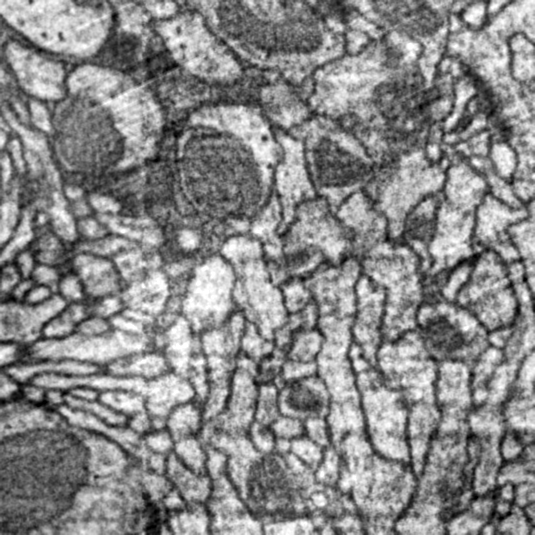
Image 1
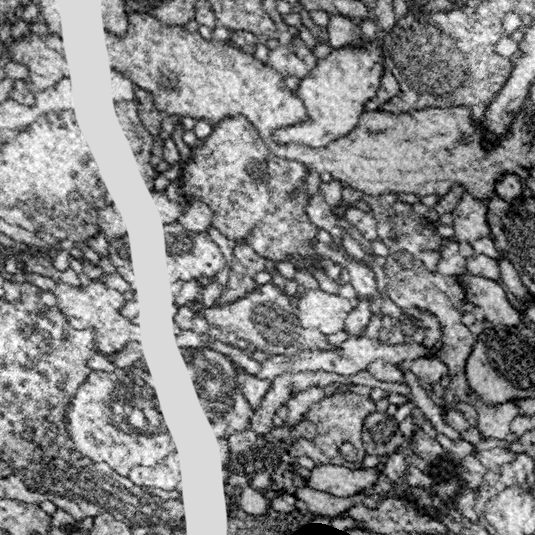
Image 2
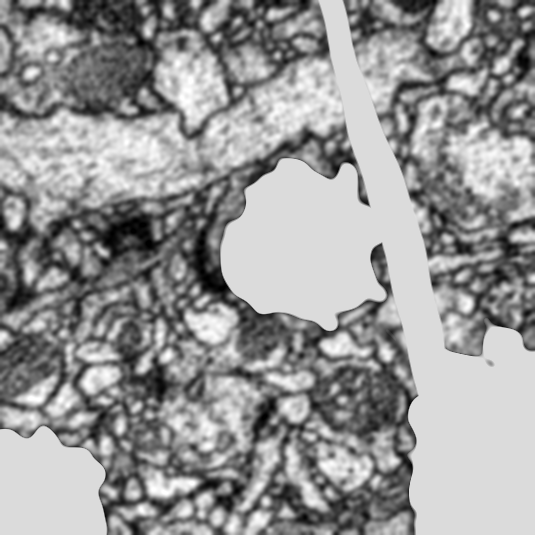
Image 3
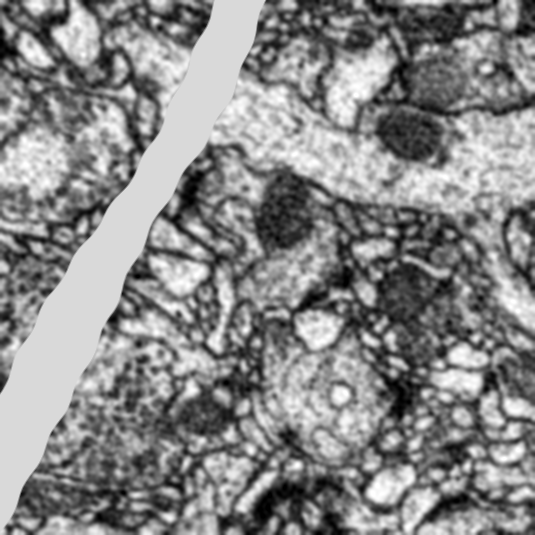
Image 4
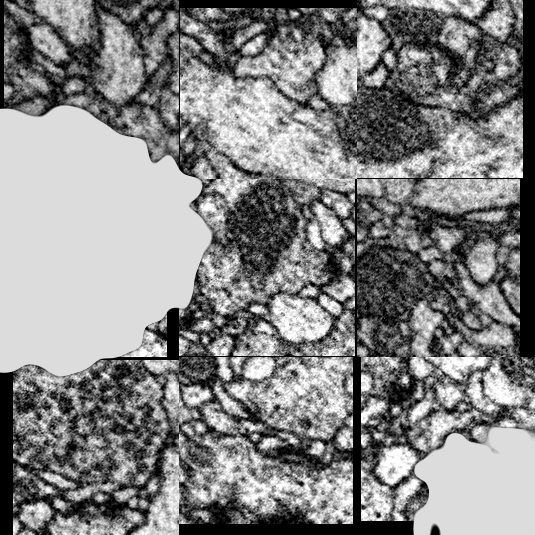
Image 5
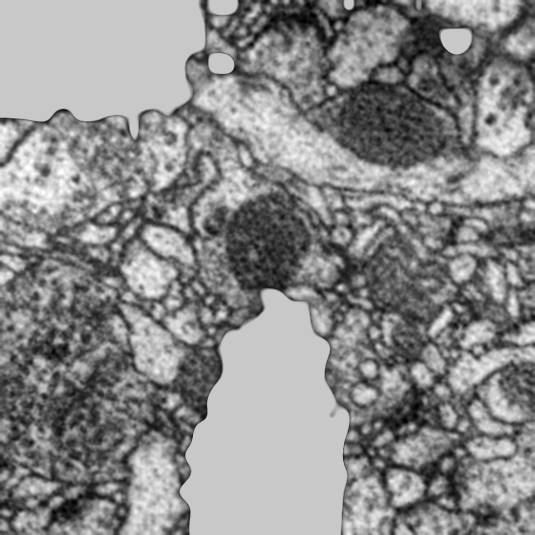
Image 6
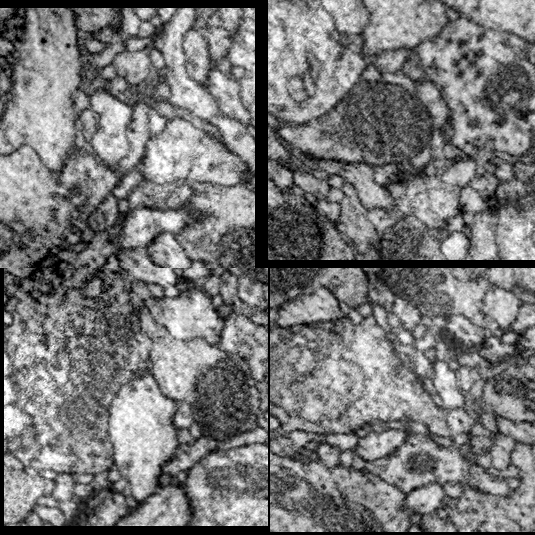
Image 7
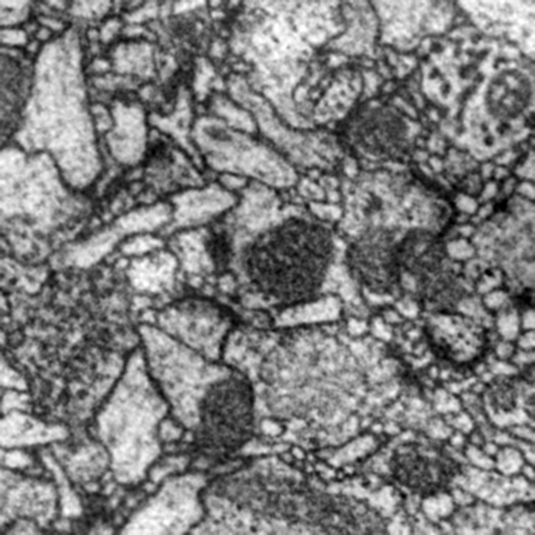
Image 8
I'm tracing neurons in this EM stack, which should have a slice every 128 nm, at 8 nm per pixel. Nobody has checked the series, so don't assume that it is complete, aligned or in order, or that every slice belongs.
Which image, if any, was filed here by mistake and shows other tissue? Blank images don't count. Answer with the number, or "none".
1

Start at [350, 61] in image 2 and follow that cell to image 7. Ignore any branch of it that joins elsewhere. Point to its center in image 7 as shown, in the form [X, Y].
[400, 18]

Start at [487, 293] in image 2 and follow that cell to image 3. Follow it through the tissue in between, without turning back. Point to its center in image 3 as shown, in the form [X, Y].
[39, 323]

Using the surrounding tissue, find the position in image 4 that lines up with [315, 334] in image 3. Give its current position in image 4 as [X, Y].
[237, 344]

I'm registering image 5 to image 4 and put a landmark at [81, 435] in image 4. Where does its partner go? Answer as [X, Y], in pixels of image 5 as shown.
[64, 426]

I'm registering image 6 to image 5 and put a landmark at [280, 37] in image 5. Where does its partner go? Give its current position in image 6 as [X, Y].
[279, 30]

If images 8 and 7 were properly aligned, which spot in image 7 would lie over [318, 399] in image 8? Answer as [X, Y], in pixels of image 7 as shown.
[320, 396]

